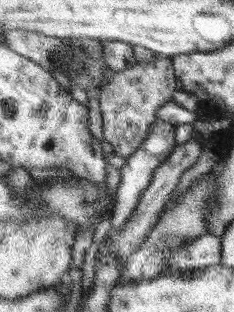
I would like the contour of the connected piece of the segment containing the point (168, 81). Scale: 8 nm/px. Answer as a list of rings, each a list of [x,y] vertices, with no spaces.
[[[156,53],[156,57],[153,57],[151,62],[137,62],[131,68],[123,70],[111,79],[111,81],[105,83],[100,90],[100,109],[101,109],[101,127],[103,128],[103,137],[109,143],[111,143],[111,149],[114,149],[114,153],[129,157],[132,153],[135,153],[136,149],[139,149],[140,143],[148,136],[148,132],[151,130],[150,126],[157,120],[155,112],[164,103],[173,101],[172,95],[177,91],[176,75],[174,73],[171,57],[162,56]]]

